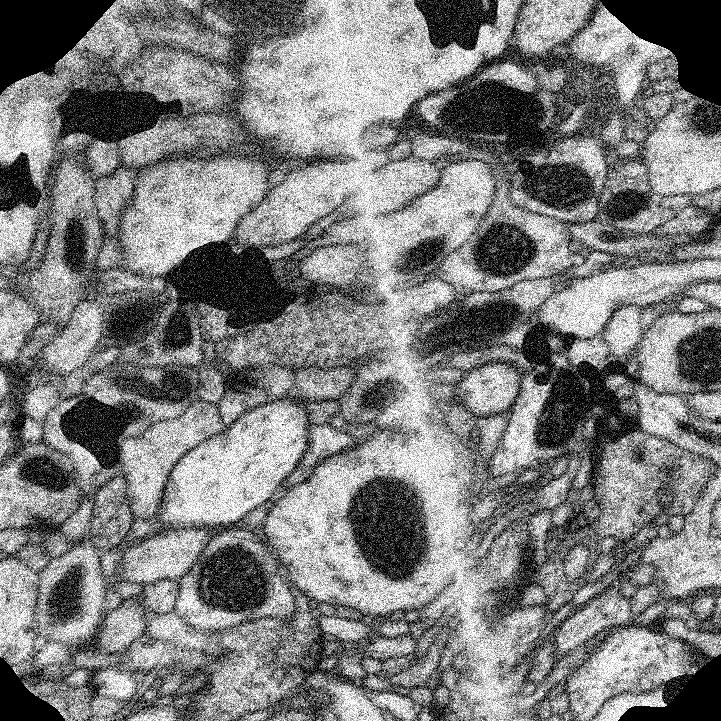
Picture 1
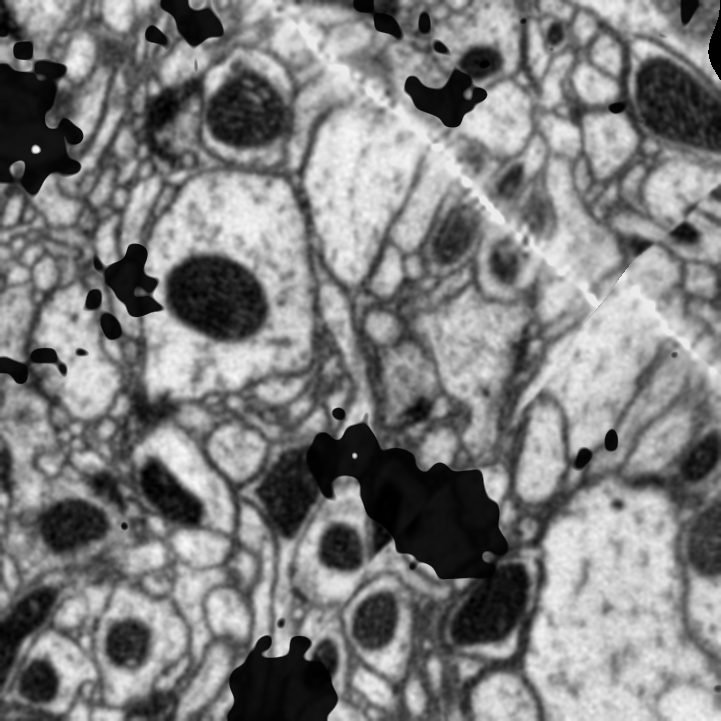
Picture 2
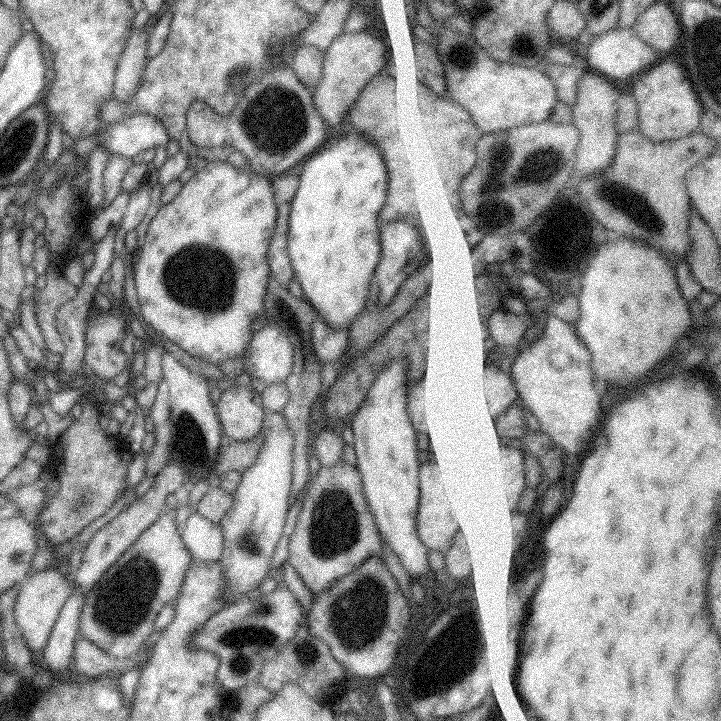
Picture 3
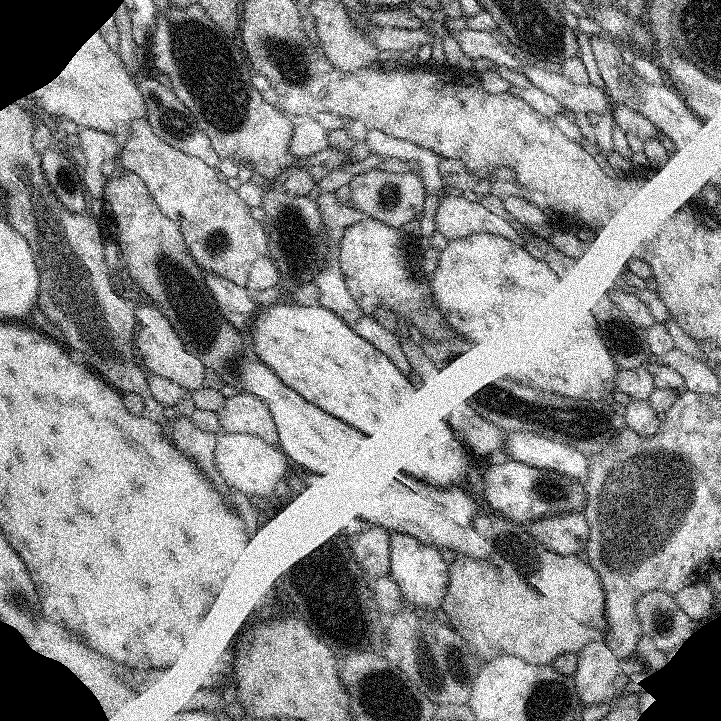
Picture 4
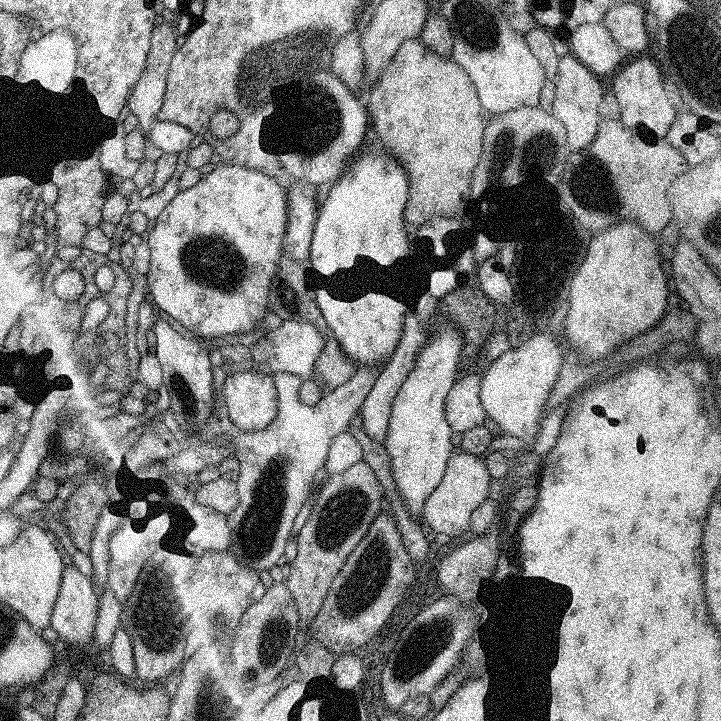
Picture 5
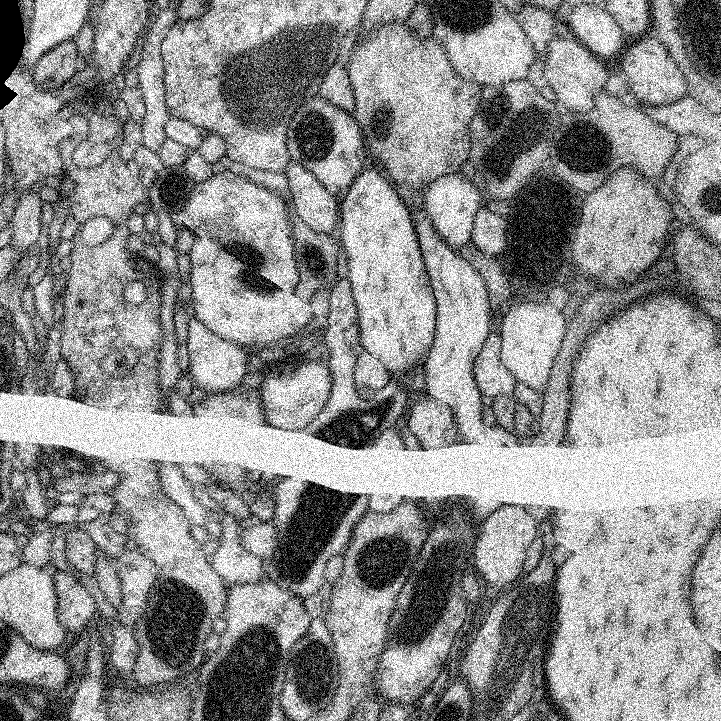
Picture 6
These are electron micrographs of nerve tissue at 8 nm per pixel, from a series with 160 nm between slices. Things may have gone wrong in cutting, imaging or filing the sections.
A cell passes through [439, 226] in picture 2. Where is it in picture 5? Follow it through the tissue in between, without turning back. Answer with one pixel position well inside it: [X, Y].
[521, 160]

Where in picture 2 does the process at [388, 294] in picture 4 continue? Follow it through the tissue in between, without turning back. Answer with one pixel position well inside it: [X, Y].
[237, 449]

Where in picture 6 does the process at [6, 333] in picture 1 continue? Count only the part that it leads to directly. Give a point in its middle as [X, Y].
[655, 80]

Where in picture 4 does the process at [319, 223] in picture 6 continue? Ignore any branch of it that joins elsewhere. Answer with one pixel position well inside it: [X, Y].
[530, 447]

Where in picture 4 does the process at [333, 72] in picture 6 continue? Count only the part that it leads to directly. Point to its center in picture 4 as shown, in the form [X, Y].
[565, 533]

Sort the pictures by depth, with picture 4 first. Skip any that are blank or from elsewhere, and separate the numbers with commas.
4, 6, 5, 3, 1, 2

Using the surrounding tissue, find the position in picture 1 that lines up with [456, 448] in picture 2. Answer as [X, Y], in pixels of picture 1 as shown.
[335, 259]

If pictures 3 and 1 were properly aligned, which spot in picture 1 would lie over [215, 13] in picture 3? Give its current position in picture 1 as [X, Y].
[192, 686]

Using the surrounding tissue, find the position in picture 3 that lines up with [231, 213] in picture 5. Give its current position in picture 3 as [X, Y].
[219, 218]

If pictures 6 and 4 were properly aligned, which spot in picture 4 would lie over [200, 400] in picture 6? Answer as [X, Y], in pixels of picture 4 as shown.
[425, 176]

